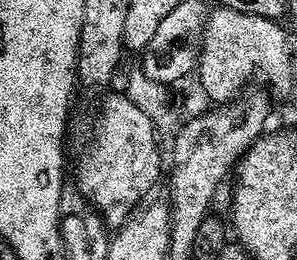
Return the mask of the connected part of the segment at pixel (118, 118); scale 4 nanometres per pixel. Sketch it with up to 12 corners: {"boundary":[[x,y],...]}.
{"boundary":[[102,104],[76,191],[111,229],[158,176],[155,121]]}

